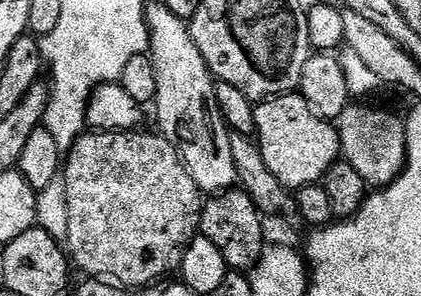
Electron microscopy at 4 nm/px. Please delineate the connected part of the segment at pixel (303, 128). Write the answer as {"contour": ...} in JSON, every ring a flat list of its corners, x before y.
{"contour":[[295,91,264,100,260,105,263,106,254,110,253,125,255,121,255,129,259,132,257,144,269,171,273,171,275,178,291,191,322,182,331,166,341,157,338,128,320,116]]}

